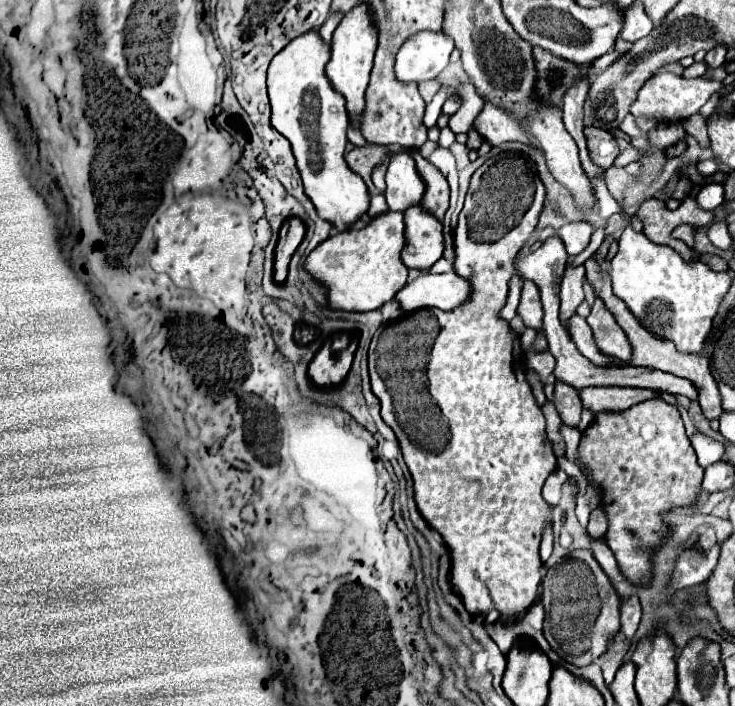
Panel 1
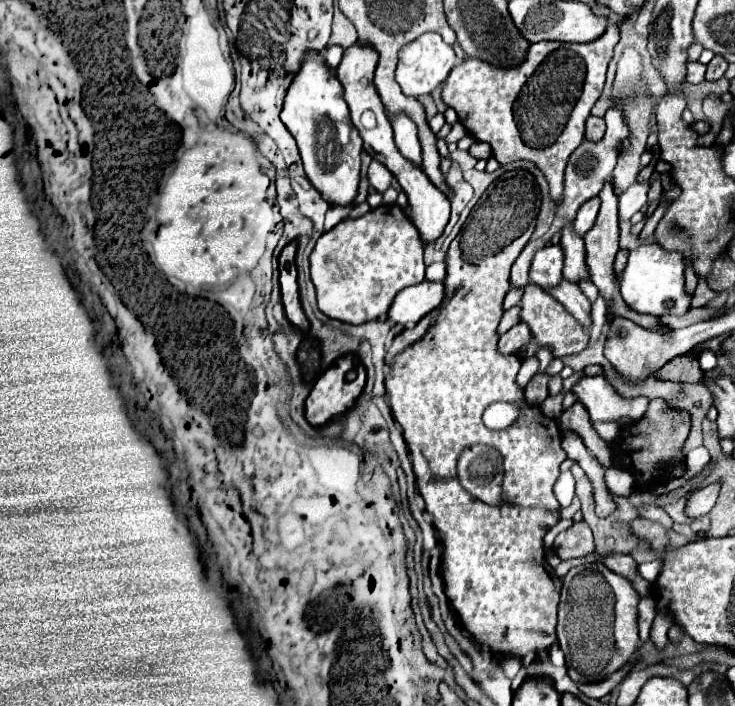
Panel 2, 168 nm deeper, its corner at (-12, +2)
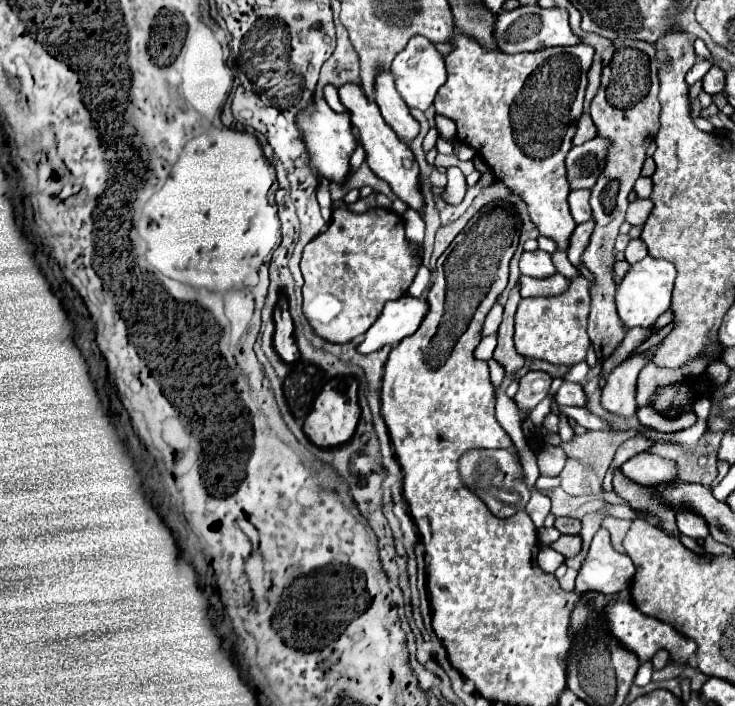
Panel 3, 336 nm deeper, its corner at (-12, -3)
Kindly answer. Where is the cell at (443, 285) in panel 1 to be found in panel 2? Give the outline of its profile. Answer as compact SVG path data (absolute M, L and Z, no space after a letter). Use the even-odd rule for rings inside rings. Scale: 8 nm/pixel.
M422 281L418 285L402 289L396 295L388 311L388 317L396 325L410 329L418 323L418 319L422 319L426 313L436 309L444 301L444 297L446 297L446 291L442 281Z

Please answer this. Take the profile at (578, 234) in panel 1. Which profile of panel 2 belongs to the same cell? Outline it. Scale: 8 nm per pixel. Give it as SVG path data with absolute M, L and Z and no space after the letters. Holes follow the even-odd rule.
M598 197L586 201L586 203L580 207L580 211L578 211L578 215L576 215L576 221L574 221L574 225L572 225L572 229L574 229L580 237L584 237L584 235L592 229L594 221L596 221L596 215L598 215L598 209L600 209L600 199L598 199Z

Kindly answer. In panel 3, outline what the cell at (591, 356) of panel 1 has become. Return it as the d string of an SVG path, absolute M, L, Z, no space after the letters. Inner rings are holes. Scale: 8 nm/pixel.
M552 274L548 278L530 278L530 276L520 276L520 296L556 296L568 288L568 278L562 274Z

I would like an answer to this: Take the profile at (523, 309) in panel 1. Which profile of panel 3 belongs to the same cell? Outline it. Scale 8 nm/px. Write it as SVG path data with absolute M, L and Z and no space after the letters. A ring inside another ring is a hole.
M584 276L570 278L568 292L562 292L560 296L522 298L514 316L516 352L528 360L546 360L556 366L574 366L586 360L586 352L590 346L586 334L588 312L590 312L590 296L588 296L588 280Z

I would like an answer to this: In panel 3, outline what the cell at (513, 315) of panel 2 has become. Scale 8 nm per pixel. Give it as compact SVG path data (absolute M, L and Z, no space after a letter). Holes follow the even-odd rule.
M496 334L486 336L486 338L482 338L480 344L476 346L476 350L474 350L474 358L478 358L478 360L486 360L486 362L488 362L488 360L492 358L494 348L496 348Z

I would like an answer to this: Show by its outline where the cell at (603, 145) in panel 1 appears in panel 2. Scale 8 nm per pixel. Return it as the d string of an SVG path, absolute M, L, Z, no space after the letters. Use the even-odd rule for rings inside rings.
M588 117L588 121L586 121L586 139L594 141L594 143L604 139L604 127L606 127L604 119L600 119L600 117Z

